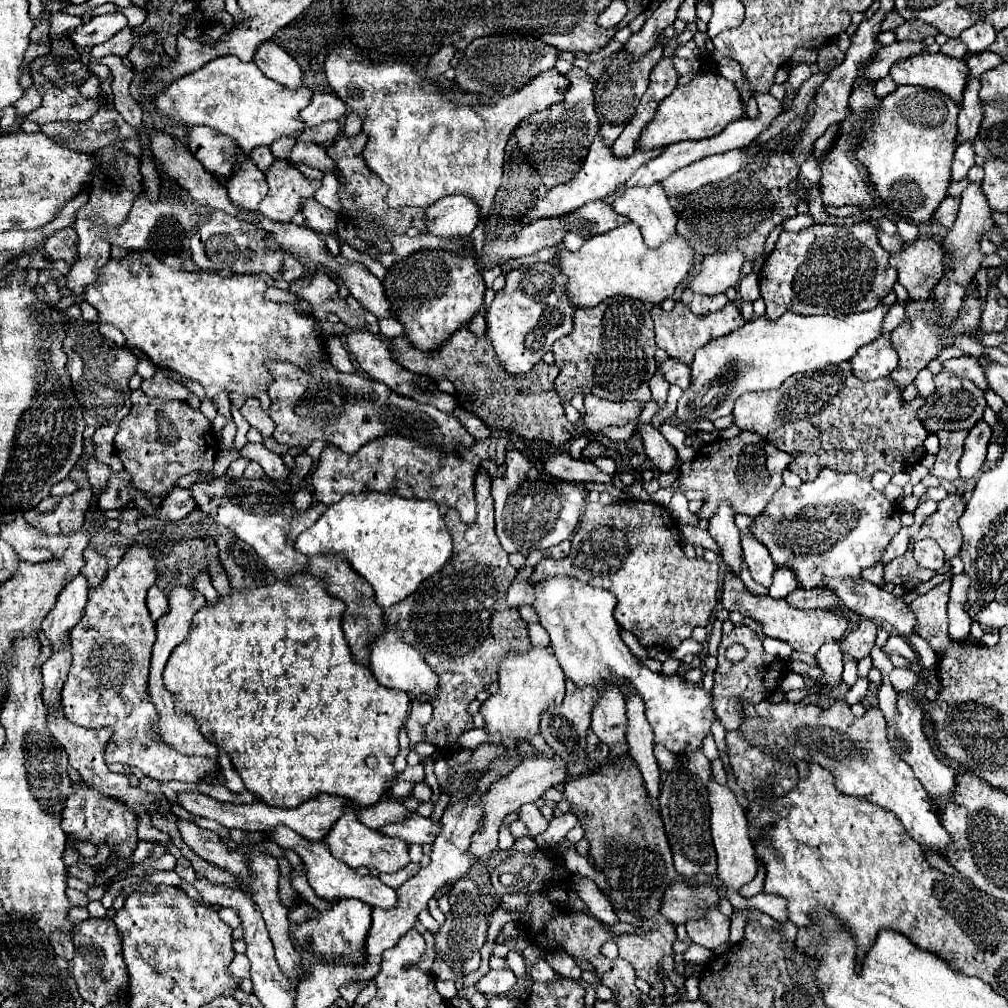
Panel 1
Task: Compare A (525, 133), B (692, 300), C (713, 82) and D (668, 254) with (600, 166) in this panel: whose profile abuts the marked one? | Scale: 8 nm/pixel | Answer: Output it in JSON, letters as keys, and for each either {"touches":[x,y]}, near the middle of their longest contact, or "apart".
{"A":{"touches":[580,166]},"B":"apart","C":{"touches":[649,149]},"D":"apart"}

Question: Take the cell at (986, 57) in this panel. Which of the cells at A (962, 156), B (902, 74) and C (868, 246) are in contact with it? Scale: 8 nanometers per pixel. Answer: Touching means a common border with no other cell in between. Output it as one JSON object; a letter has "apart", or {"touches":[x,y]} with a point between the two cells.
{"A":"apart","B":{"touches":[967,66]},"C":"apart"}

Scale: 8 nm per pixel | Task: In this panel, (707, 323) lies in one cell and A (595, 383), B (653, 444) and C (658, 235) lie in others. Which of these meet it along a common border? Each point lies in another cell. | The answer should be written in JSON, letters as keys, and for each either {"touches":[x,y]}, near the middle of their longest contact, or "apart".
{"A":{"touches":[653,329]},"B":"apart","C":"apart"}

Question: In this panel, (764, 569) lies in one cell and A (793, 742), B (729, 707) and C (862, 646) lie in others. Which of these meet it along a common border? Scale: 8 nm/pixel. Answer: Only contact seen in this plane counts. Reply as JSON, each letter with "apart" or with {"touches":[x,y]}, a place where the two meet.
{"A":"apart","B":"apart","C":"apart"}

